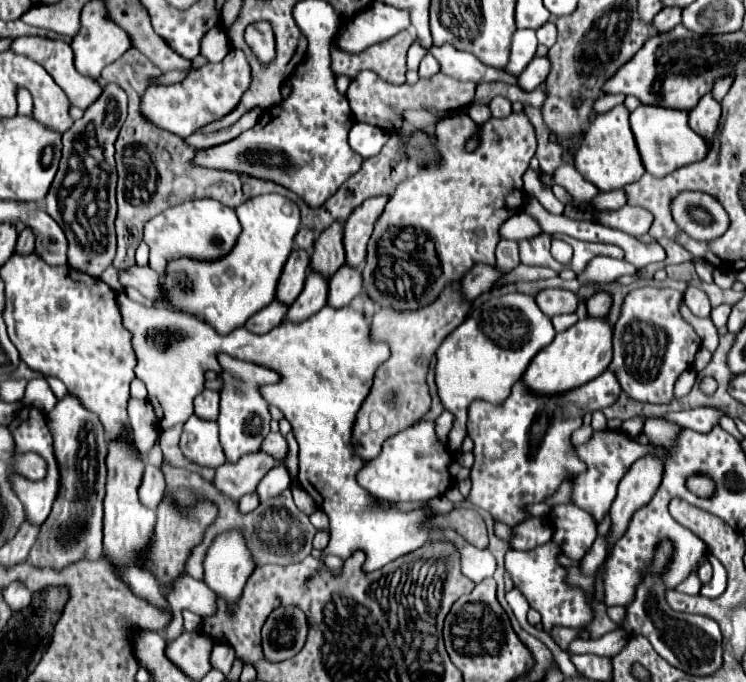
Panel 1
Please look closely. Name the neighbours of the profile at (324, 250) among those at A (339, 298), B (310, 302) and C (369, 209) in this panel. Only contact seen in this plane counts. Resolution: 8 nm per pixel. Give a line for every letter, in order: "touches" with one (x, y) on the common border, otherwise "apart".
A: touches (337, 270)
B: touches (320, 272)
C: touches (343, 244)

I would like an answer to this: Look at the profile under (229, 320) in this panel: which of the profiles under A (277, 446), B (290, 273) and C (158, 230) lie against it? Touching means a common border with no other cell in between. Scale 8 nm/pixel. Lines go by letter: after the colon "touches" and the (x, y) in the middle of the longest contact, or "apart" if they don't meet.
A: apart
B: touches (281, 271)
C: touches (213, 260)

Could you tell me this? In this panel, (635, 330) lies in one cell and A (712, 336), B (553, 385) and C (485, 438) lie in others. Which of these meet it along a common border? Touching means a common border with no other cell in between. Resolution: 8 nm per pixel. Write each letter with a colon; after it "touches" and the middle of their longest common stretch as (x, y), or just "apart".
A: touches (690, 324)
B: touches (612, 348)
C: touches (616, 378)

